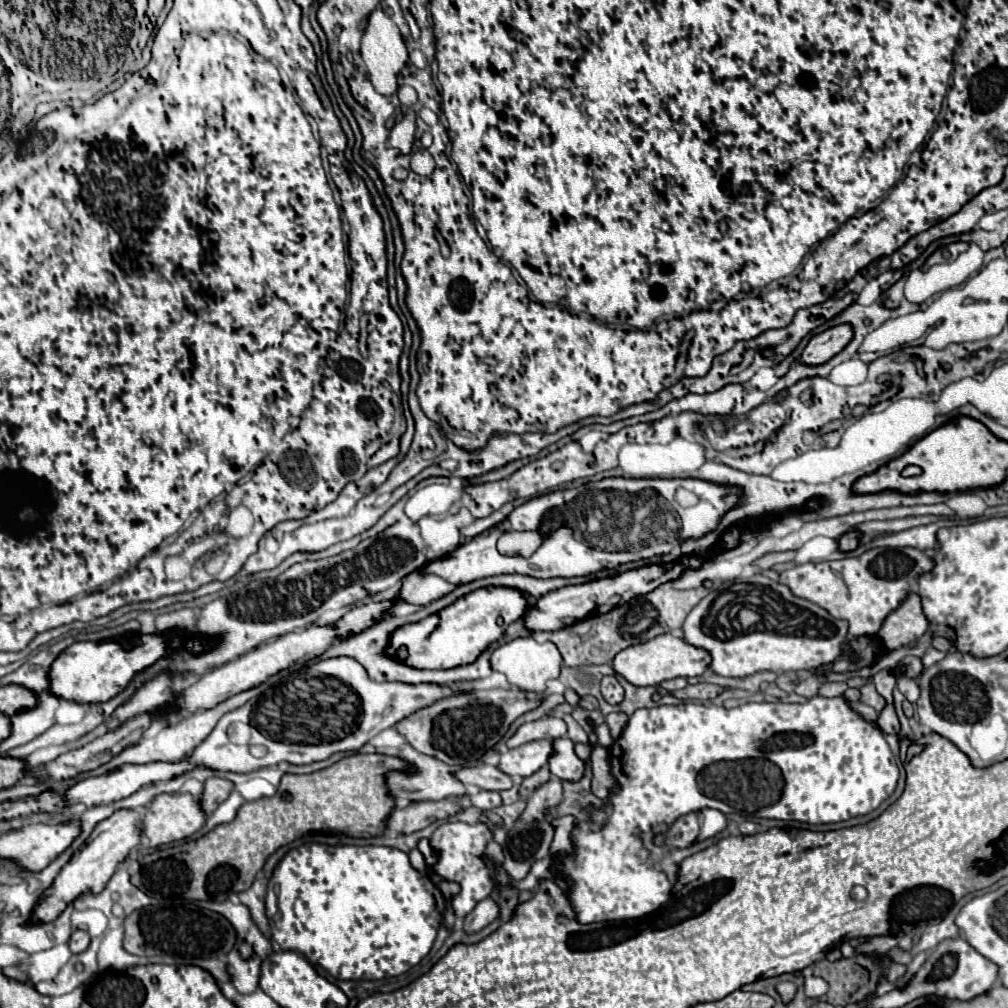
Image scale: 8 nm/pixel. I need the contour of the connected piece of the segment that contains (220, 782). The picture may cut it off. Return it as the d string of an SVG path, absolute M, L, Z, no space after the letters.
M209 778L205 782L205 788L203 788L203 794L199 798L199 804L201 804L201 810L209 816L215 812L215 808L231 794L233 790L233 782L225 780L225 778Z

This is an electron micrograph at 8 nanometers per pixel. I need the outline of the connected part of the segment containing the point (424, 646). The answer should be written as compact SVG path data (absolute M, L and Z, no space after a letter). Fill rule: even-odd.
M503 586L481 588L461 596L451 606L439 610L437 614L421 622L399 626L389 640L387 654L391 654L391 658L411 668L427 668L427 670L471 664L491 642L495 642L505 632L509 624L519 620L525 612L527 612L527 600L519 590ZM399 648L407 648L407 656L393 656Z

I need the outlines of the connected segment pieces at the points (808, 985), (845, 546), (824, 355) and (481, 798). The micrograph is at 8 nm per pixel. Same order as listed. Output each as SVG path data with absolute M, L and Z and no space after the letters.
M812 966L806 967L801 971L801 973L805 979L804 991L806 996L810 998L819 998L826 994L829 986L821 977L816 977L813 975Z
M851 530L851 532L847 532L847 534L843 534L841 538L839 538L839 550L841 552L851 552L851 550L855 550L857 548L857 544L859 544L859 532L857 530Z
M847 324L827 328L825 332L809 340L809 344L801 354L801 362L807 366L821 366L827 360L831 360L835 354L839 354L849 344L851 338L853 338L853 332Z
M479 792L479 794L471 794L469 800L471 800L471 804L473 804L475 808L479 808L479 810L483 810L483 812L503 806L503 800L501 800L501 796L499 796L497 792Z

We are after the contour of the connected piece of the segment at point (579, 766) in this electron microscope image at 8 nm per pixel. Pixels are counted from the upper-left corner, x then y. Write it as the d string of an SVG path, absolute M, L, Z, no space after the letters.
M561 738L553 742L553 748L557 748L557 756L549 760L551 774L557 776L559 780L579 782L581 776L585 774L585 762L575 754L573 742L569 738Z

